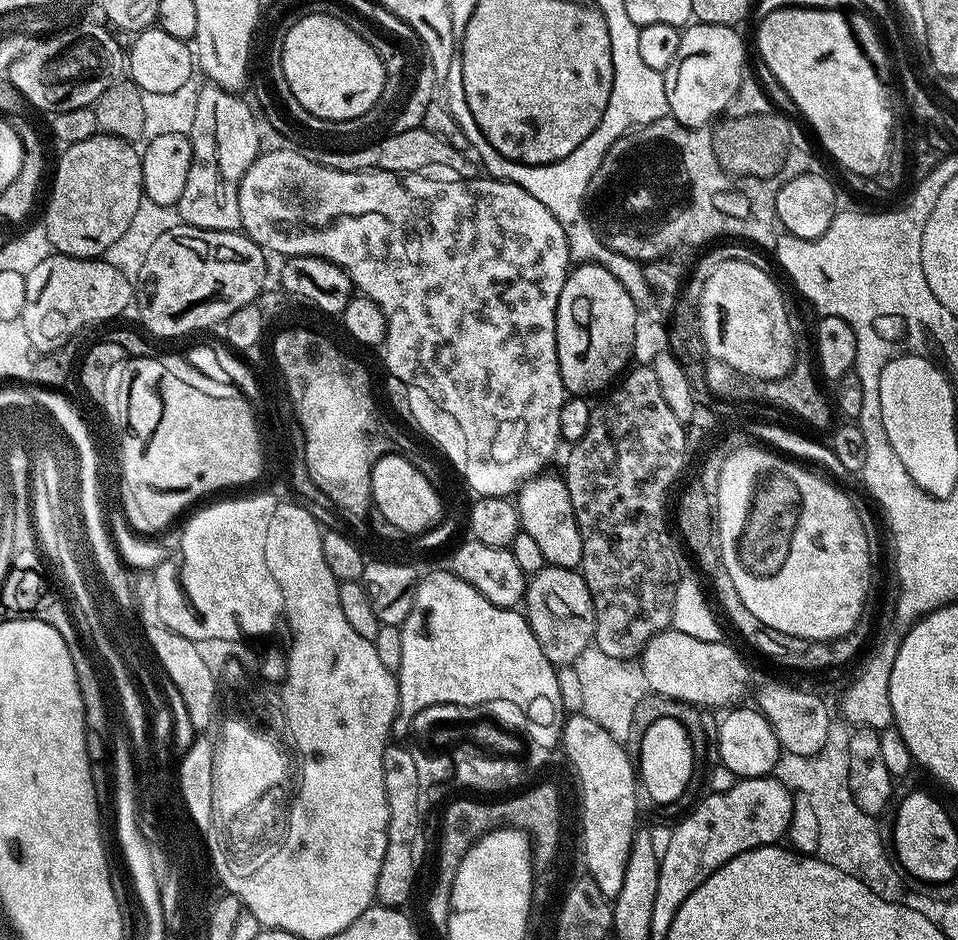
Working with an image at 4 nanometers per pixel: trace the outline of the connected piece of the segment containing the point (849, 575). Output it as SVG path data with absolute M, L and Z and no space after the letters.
M752 442L748 443L750 444L745 448L733 447L732 453L724 459L722 474L718 478L716 525L720 535L722 562L726 566L726 574L730 574L730 579L734 581L734 586L738 590L738 598L742 598L746 610L750 610L750 614L754 614L758 622L762 622L773 632L796 635L805 642L836 642L854 631L860 615L866 611L867 604L864 603L868 600L868 587L872 584L872 548L868 545L868 532L864 529L864 520L860 517L859 510L852 505L851 498L842 489L835 488L836 484L831 479L823 480L819 476L821 475L819 471L811 472L811 467L779 451L769 450L767 447L757 446Z

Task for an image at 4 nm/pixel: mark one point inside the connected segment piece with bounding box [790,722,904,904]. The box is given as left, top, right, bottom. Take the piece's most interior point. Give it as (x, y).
(847, 840)

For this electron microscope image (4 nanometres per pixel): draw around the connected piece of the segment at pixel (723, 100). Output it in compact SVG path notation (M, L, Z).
M692 22L681 31L680 41L678 42L678 50L674 53L674 62L670 62L670 66L662 74L664 77L664 85L666 86L666 102L668 103L668 111L672 119L677 120L686 128L697 128L703 124L710 124L717 119L725 111L724 107L731 102L736 96L736 91L740 88L740 79L743 78L744 72L746 76L746 64L744 68L744 44L740 41L740 36L735 27L727 28L726 26L718 26L717 24L702 24L699 22Z

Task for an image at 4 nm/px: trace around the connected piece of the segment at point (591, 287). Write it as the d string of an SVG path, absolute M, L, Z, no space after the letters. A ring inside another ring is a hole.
M576 264L569 271L556 311L556 353L565 393L576 398L591 397L591 392L603 393L629 367L632 347L638 344L634 336L637 313L638 305L632 301L630 294L626 294L622 282L618 282L610 270L597 264Z

